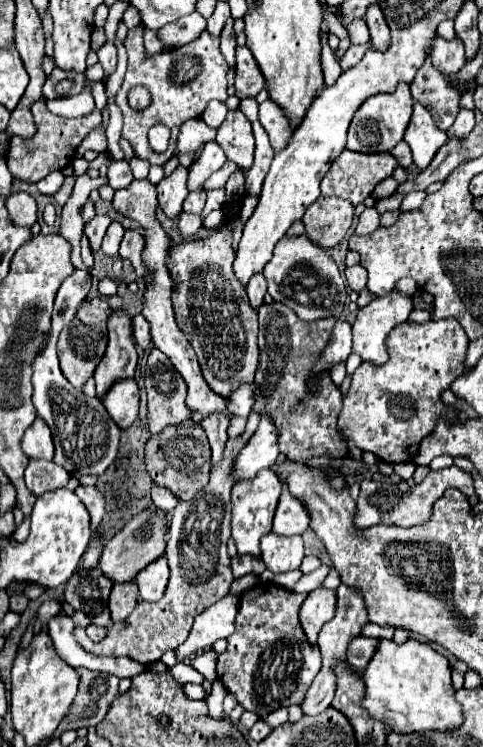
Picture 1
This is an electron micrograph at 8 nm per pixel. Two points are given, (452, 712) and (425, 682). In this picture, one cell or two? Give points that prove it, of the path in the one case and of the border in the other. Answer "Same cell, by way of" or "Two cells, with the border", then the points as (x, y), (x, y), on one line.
Same cell, by way of (432, 701)

